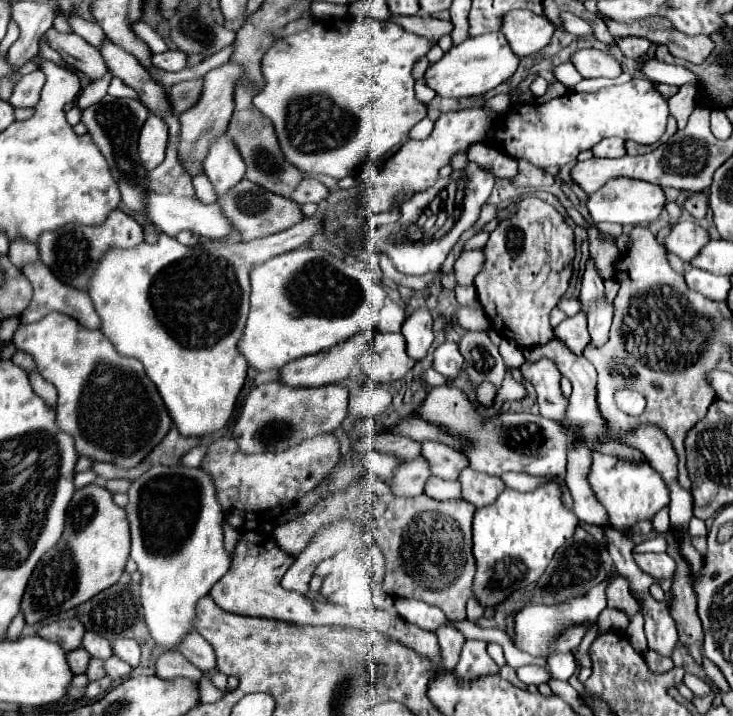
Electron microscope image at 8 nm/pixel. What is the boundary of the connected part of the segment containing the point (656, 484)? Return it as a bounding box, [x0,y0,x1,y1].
[589,452,669,532]

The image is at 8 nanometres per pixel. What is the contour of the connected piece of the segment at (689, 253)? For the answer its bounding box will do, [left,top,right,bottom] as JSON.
[663,220,709,262]

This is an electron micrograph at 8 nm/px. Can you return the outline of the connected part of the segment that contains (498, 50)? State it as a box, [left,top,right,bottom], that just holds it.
[425,32,519,98]

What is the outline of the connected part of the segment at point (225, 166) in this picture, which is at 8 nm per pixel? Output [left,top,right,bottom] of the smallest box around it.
[203,132,245,196]

